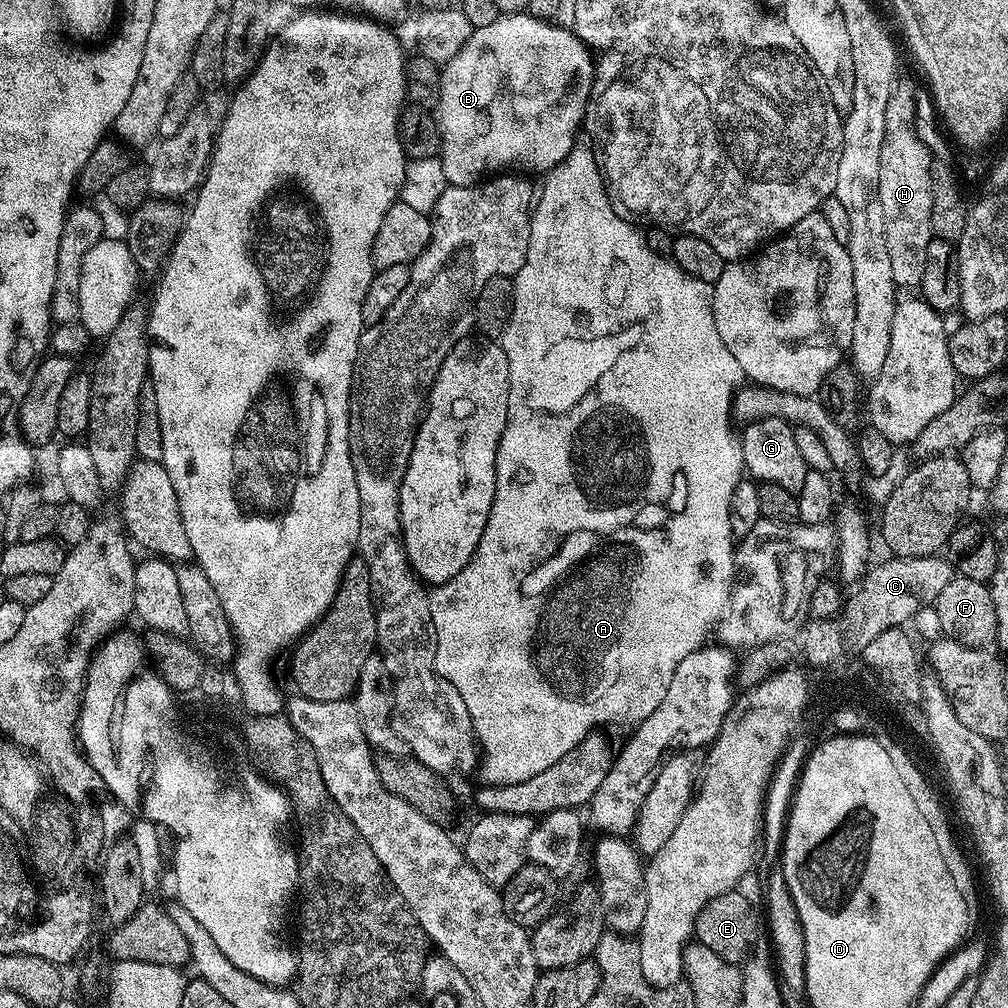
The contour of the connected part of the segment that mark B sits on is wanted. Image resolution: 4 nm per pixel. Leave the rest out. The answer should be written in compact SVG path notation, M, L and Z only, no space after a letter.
M501 14L490 26L475 29L466 46L450 63L443 65L440 73L440 151L449 185L470 188L489 174L500 174L505 170L516 174L551 172L578 143L576 131L579 128L581 131L595 79L596 65L588 45L573 29L559 23L527 14Z

